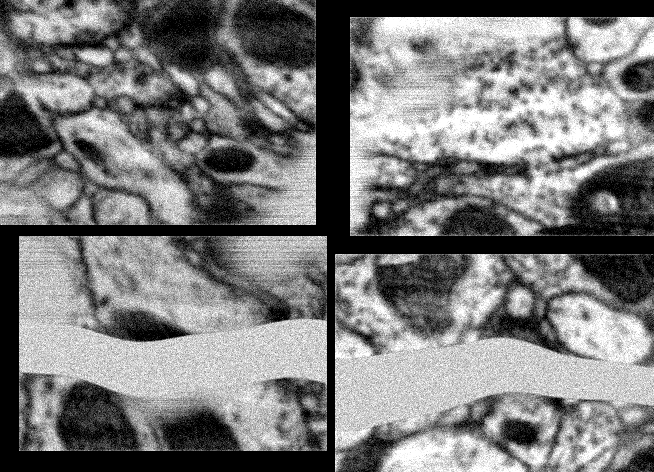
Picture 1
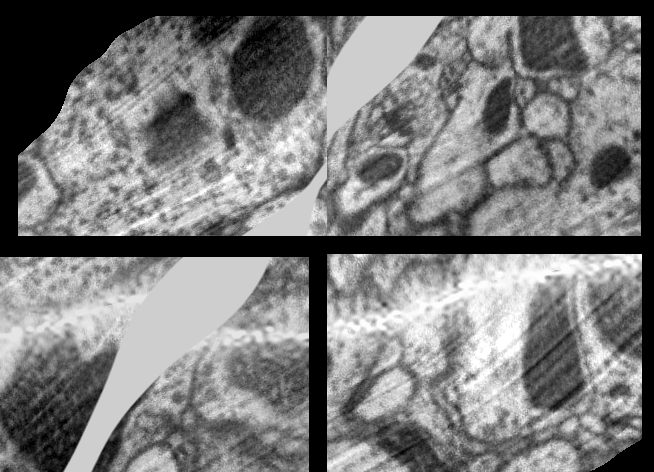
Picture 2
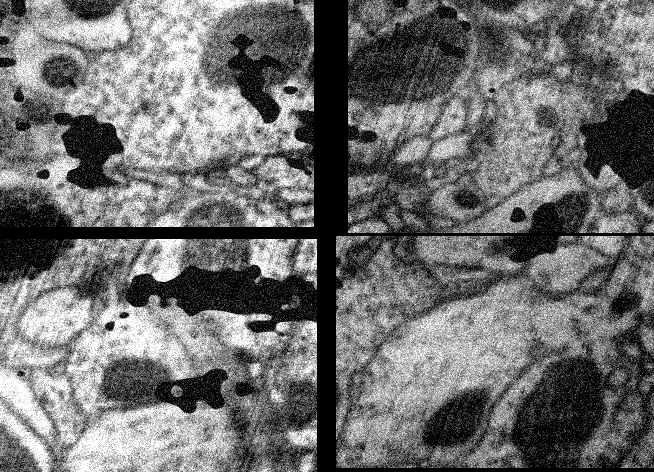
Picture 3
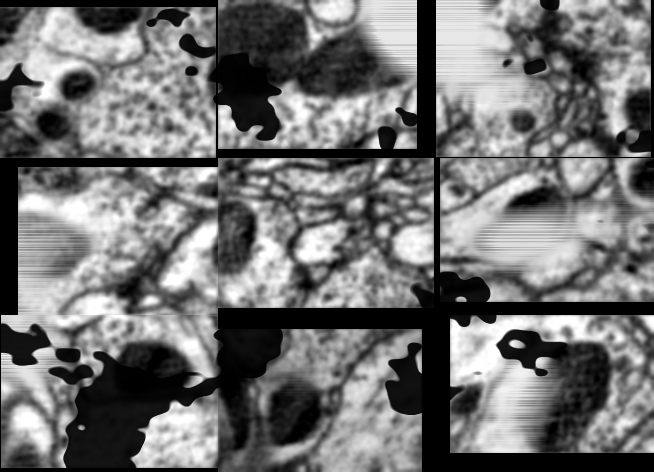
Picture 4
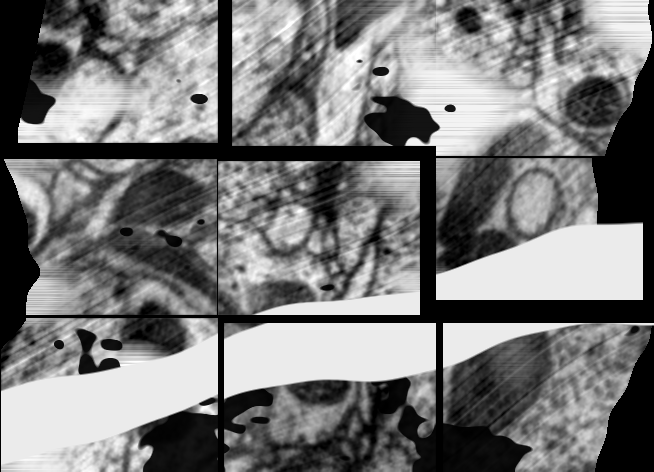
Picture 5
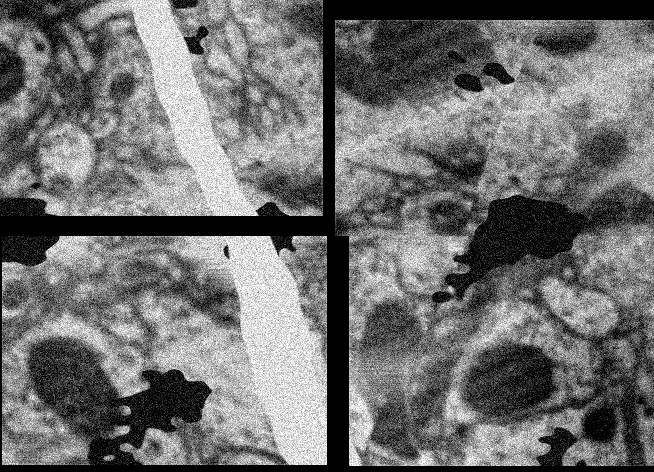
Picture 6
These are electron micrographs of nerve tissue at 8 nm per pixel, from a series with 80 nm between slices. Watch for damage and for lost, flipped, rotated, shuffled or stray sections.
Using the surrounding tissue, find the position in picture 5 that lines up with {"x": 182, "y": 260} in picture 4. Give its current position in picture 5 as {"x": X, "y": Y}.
{"x": 290, "y": 431}

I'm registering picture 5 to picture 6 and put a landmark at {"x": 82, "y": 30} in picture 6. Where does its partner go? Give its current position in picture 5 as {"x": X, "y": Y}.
{"x": 531, "y": 0}

